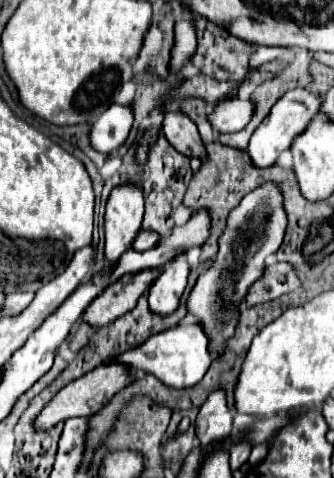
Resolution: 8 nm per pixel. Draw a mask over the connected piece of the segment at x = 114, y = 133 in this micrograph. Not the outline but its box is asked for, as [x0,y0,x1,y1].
[90,105,132,153]

